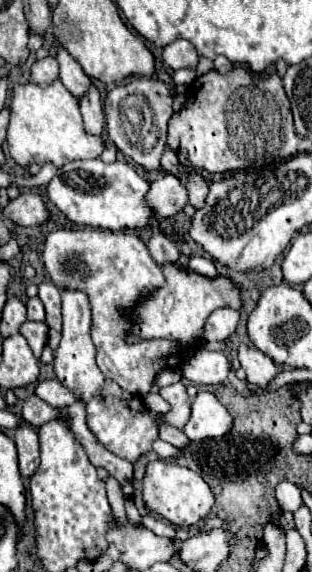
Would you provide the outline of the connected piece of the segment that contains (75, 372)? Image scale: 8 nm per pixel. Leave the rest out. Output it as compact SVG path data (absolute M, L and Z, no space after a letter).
M61 291L63 295L63 337L55 349L53 371L57 381L77 395L77 401L85 405L87 427L97 437L97 441L121 459L135 463L141 455L153 451L153 441L159 437L159 421L173 425L183 431L191 415L191 397L185 385L179 381L175 385L163 387L159 393L171 405L167 413L153 413L145 407L139 395L125 393L115 381L107 379L95 363L95 345L91 341L91 307L85 293Z

